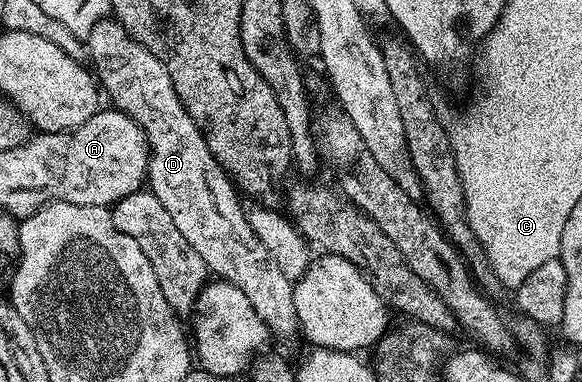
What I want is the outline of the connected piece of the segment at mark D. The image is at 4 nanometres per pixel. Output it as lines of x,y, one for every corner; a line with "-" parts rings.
112,17
99,20
91,29
87,40
87,51
93,55
92,66
95,68
96,78
100,86
109,94
109,99
114,108
126,113
143,129
149,142
149,174
147,176
148,190
153,192
159,201
163,201
163,209
175,221
175,229
187,237
187,245
203,257
206,268
213,271
218,280
234,283
243,291
244,296
251,301
256,313
269,327
270,332
289,335
298,330
297,314
295,313
295,297
293,296
294,280
289,279
283,269
275,263
271,253
255,237
255,229
249,224
246,208
241,208
237,200
238,188
232,178
215,161
211,149
205,140
205,134
194,119
187,113
183,101
179,101
179,93
175,93
175,85
167,73
167,69
148,51
143,44
135,41
127,33
127,29

